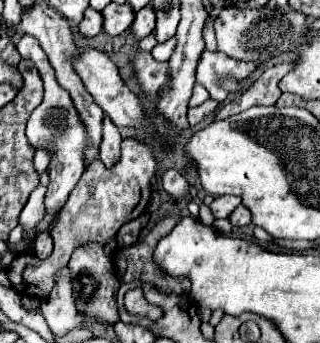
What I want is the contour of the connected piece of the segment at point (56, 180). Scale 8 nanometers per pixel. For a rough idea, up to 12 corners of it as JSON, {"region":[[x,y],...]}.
{"region":[[39,41],[21,59],[39,69],[45,99],[27,121],[29,143],[55,151],[45,211],[57,215],[85,171],[87,133]]}

